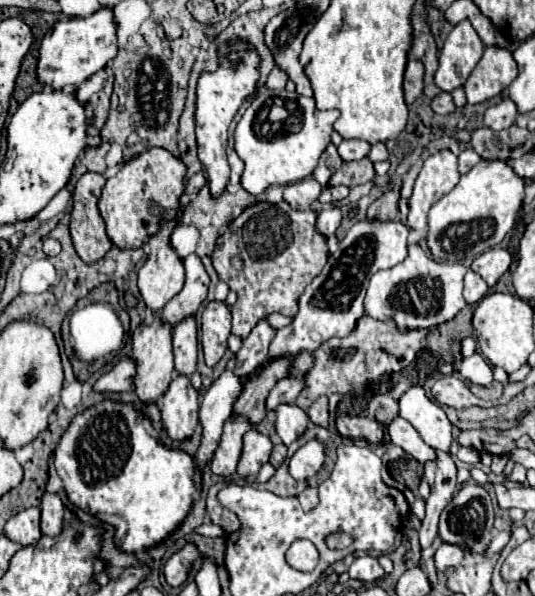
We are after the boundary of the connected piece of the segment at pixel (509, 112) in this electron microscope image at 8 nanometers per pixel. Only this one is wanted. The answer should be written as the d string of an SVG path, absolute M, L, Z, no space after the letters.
M505 98L503 102L499 102L497 106L487 108L485 116L483 116L483 124L491 130L507 130L509 126L515 124L517 120L517 106L511 98Z

